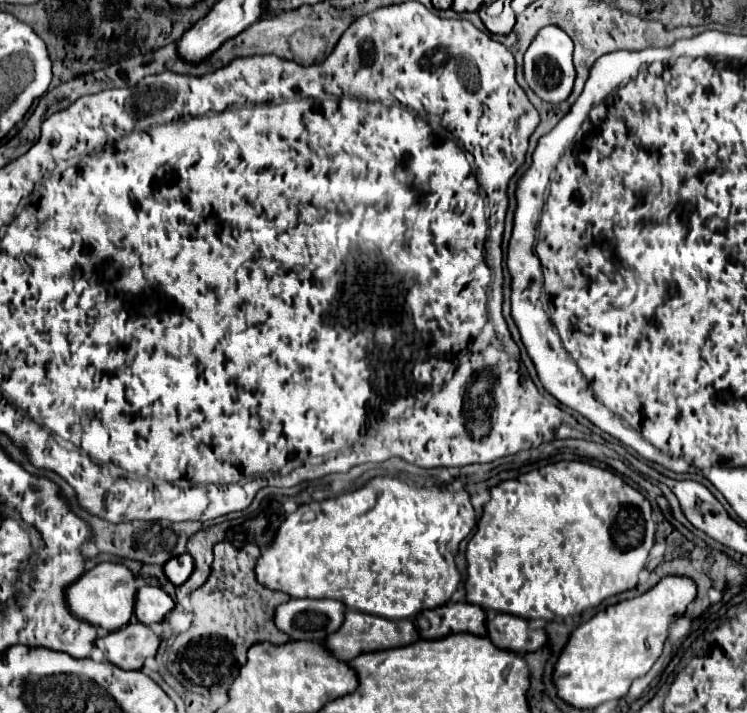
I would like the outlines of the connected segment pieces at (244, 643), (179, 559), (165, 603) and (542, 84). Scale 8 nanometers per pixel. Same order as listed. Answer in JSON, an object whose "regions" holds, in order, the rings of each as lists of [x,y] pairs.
{"regions":[[[[221,541],[213,547],[213,563],[209,579],[203,587],[191,593],[193,621],[185,633],[179,633],[171,645],[167,669],[171,675],[191,693],[227,693],[229,685],[239,675],[245,663],[245,653],[255,643],[287,643],[287,635],[275,631],[271,615],[279,603],[285,603],[289,595],[271,591],[255,581],[255,561],[259,557],[257,545],[245,545],[235,549],[229,541]]],[[[189,553],[177,555],[175,559],[169,559],[165,563],[165,575],[173,585],[181,585],[187,581],[187,577],[193,571],[193,557]]],[[[139,587],[135,595],[135,617],[145,623],[159,623],[171,609],[173,609],[173,599],[159,587]]],[[[545,25],[535,35],[535,39],[531,41],[531,45],[525,53],[525,61],[523,61],[523,75],[525,75],[525,81],[529,83],[529,87],[543,101],[559,103],[559,101],[565,101],[571,95],[573,79],[575,79],[571,53],[573,53],[573,41],[557,25]]]]}

